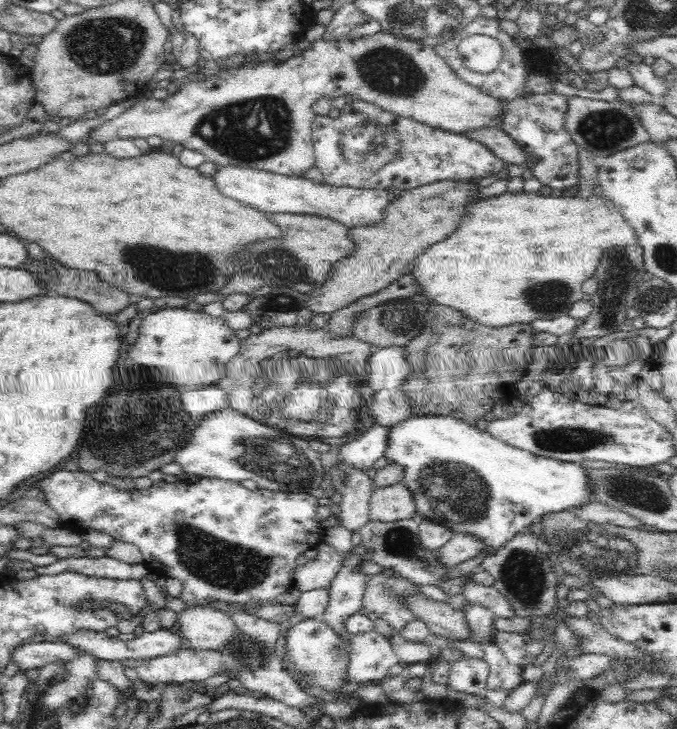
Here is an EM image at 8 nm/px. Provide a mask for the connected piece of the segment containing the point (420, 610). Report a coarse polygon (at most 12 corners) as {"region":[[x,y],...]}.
{"region":[[422,593],[406,598],[406,609],[432,635],[470,640],[462,611]]}

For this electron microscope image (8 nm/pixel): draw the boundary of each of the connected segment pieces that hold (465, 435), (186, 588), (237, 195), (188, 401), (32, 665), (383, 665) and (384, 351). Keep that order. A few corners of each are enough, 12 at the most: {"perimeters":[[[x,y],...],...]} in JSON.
{"perimeters":[[[458,418],[390,427],[416,518],[488,556],[593,500],[579,463]],[[33,481],[65,526],[139,548],[186,606],[250,611],[323,542],[310,493]],[[217,165],[228,198],[349,228],[382,222],[388,190]],[[216,384],[188,390],[182,408],[194,420],[229,407]],[[64,642],[16,646],[20,671],[74,660],[80,649]],[[350,637],[350,682],[380,683],[394,664],[390,638]],[[405,346],[373,350],[368,386],[400,387],[410,372]]]}

